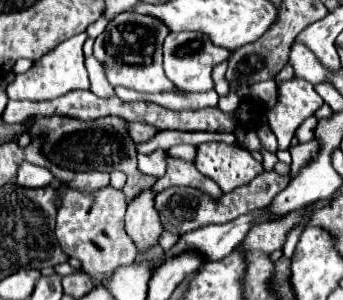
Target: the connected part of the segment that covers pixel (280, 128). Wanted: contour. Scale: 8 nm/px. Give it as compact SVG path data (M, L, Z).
M303 78L283 82L277 90L279 102L267 112L267 122L279 140L279 150L287 150L297 126L323 106L323 98Z

